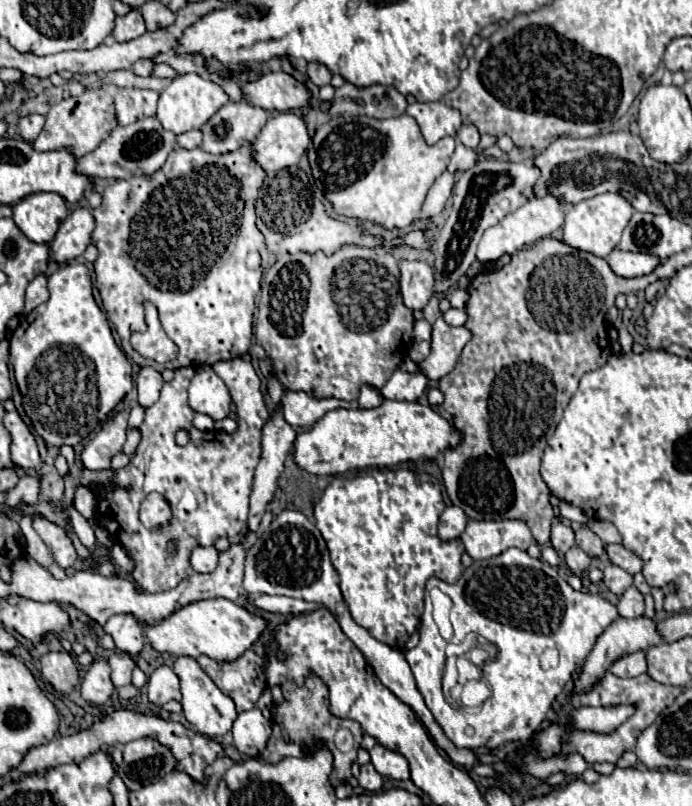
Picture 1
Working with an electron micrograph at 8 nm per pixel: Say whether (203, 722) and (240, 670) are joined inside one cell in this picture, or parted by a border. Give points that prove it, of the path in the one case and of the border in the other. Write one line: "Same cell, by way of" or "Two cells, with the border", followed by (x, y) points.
Two cells, with the border (197, 659), (202, 670), (210, 676), (216, 683), (216, 686), (232, 698), (239, 713)

